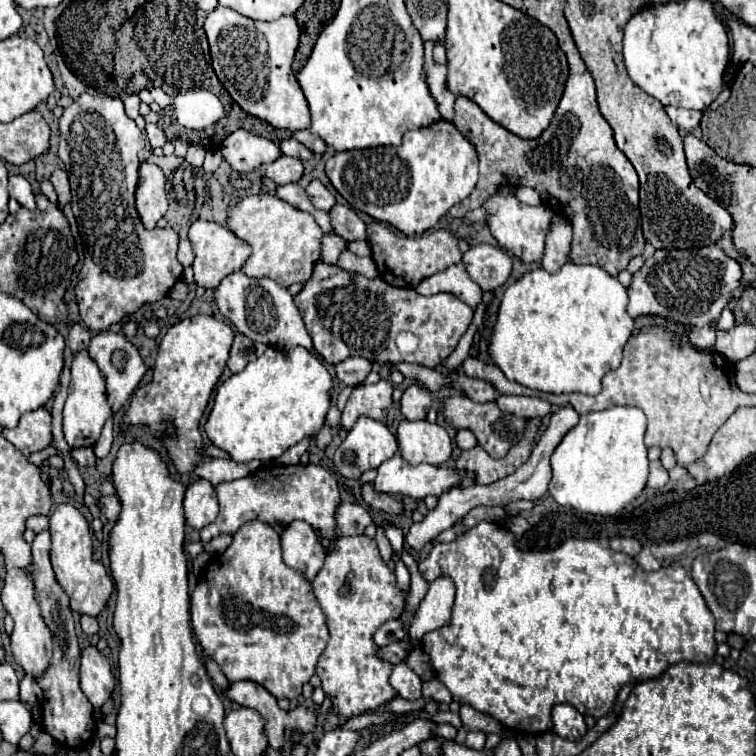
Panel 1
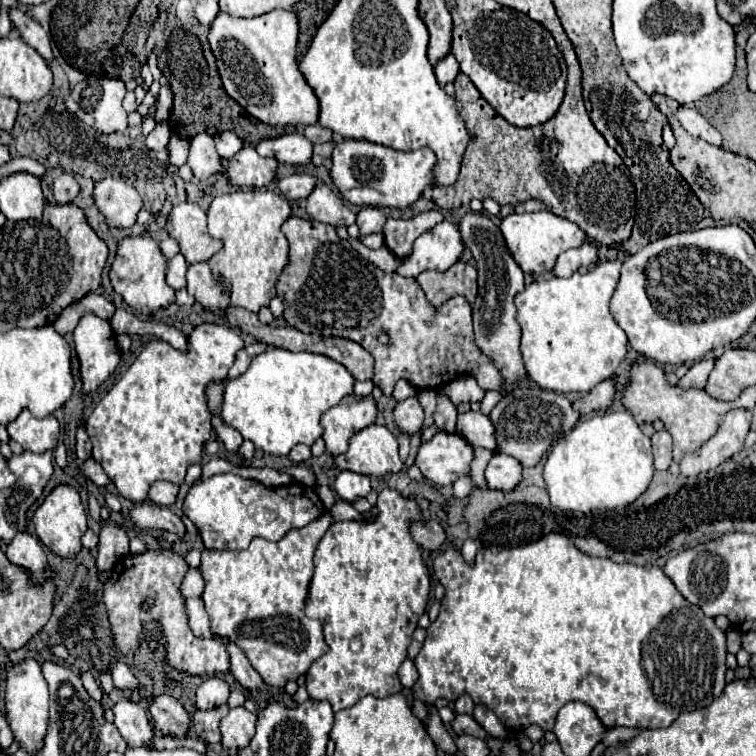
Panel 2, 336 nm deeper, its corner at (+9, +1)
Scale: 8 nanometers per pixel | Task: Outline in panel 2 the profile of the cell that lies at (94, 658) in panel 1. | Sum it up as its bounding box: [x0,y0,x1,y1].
[114,701,154,749]

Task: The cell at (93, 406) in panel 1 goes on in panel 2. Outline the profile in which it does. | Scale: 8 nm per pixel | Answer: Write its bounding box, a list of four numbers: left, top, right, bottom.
[74,313,120,393]

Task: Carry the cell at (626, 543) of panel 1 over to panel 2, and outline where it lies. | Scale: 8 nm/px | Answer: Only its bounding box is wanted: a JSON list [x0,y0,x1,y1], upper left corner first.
[574,537,608,557]

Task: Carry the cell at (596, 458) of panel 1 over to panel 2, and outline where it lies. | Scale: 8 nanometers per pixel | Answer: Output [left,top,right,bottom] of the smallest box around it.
[544,411,654,513]

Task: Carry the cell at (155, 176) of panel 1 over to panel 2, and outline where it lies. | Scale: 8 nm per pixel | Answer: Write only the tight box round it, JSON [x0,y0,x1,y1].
[94,177,142,227]

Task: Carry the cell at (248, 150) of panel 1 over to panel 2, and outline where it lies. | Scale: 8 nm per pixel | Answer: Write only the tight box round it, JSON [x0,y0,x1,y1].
[256,133,312,165]

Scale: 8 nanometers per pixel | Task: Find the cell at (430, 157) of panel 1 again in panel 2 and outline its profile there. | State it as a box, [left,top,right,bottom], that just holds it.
[332,139,436,207]

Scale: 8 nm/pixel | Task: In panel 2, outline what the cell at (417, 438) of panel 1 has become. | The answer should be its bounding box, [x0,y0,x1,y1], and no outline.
[416,431,472,487]

